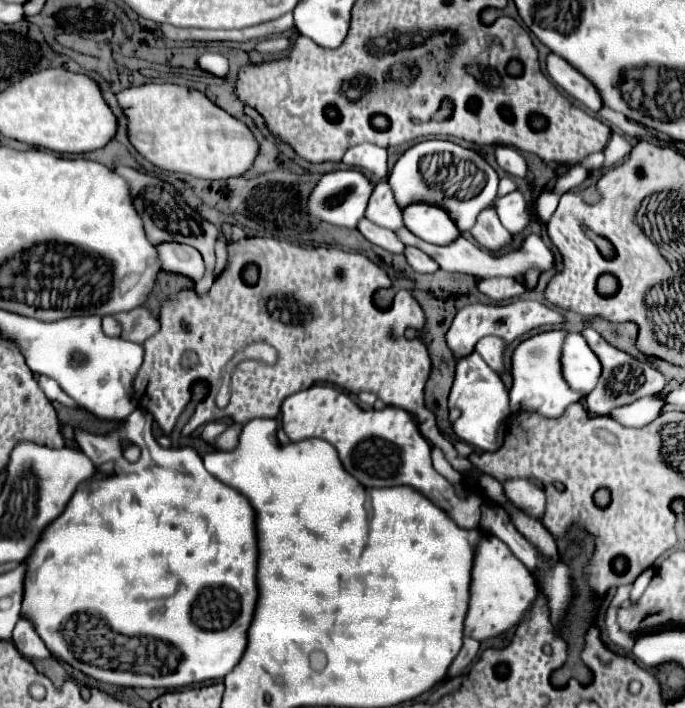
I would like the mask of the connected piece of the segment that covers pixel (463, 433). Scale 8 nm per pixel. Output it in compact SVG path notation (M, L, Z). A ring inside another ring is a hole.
M472 353L458 361L456 377L450 391L450 407L460 409L460 417L452 421L454 433L480 451L496 451L504 441L504 421L510 413L510 397L508 391L478 353Z

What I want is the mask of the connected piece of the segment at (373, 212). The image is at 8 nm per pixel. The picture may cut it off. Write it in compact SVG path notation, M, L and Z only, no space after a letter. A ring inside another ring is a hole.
M380 181L374 185L374 191L370 195L370 201L368 201L368 207L366 207L366 219L380 225L380 227L386 227L386 229L392 229L396 231L396 227L402 225L402 215L400 215L400 207L396 205L394 201L394 195L388 187L386 181Z

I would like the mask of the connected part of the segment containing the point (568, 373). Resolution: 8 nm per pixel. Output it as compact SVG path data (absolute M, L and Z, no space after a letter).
M568 333L562 347L562 375L566 383L584 395L592 391L596 385L596 379L600 377L600 361L592 353L592 349L584 343L584 337L580 333Z

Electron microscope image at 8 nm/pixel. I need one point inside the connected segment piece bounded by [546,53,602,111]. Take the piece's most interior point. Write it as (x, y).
(563, 74)

